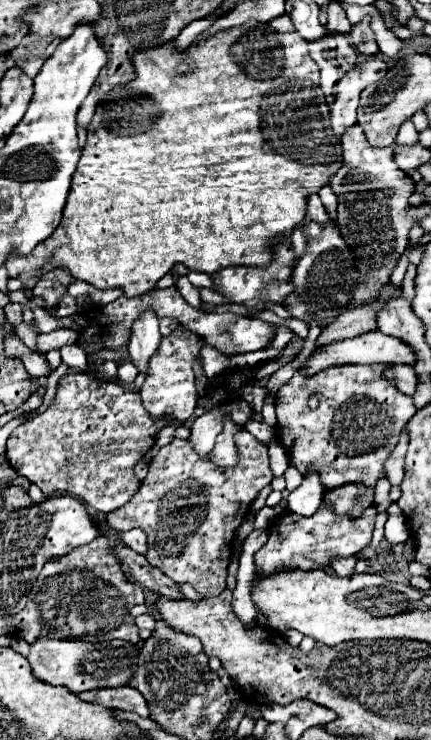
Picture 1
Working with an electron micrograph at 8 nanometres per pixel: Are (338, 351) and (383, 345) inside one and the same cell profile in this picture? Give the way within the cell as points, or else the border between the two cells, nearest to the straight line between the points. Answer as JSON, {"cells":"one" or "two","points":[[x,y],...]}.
{"cells":"one","points":[[361,350]]}

